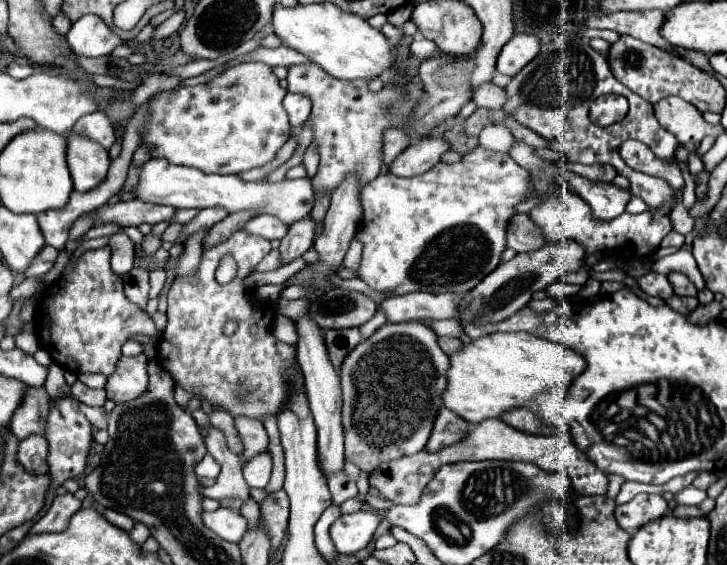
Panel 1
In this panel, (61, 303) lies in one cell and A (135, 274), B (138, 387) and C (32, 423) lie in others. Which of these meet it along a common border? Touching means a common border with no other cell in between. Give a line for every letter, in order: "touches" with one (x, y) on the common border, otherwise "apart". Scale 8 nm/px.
A: touches (128, 299)
B: touches (116, 366)
C: apart

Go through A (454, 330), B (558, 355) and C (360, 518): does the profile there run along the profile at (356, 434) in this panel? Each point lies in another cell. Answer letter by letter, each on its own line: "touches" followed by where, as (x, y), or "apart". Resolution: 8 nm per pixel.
A: touches (432, 328)
B: touches (447, 381)
C: apart

